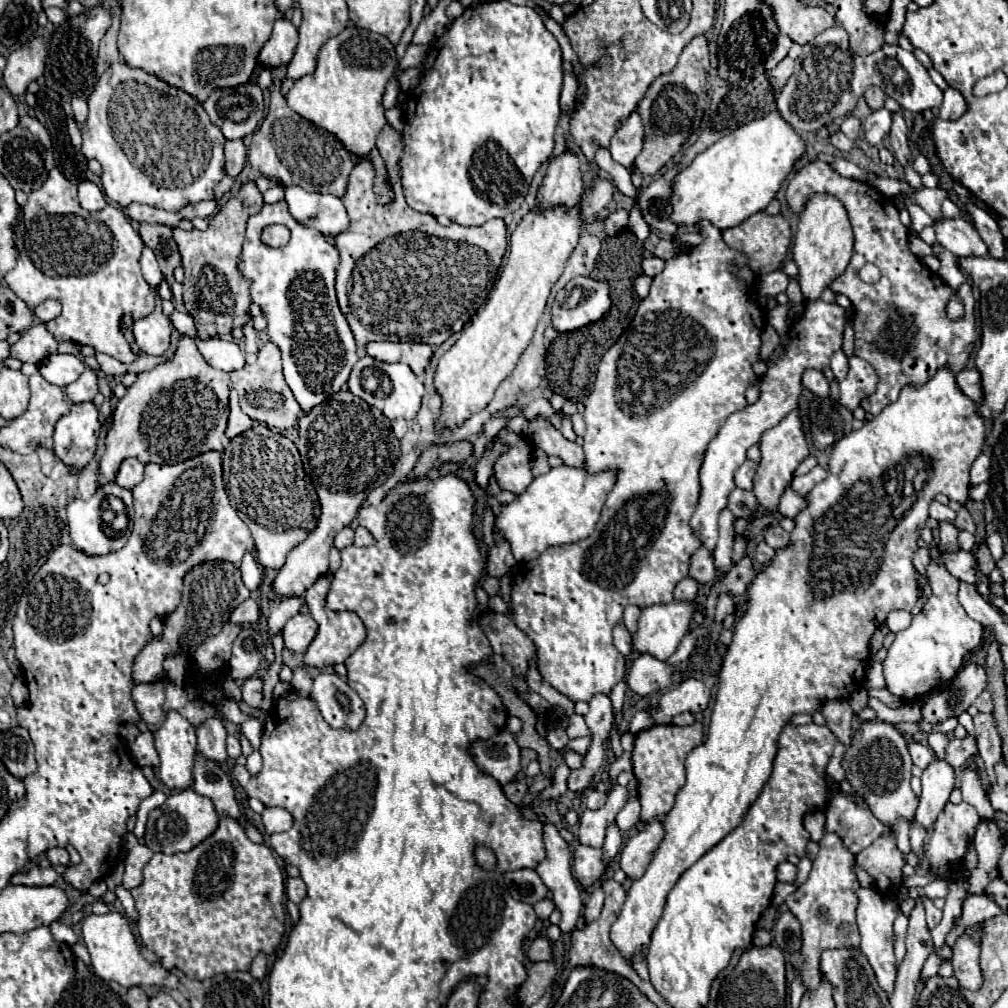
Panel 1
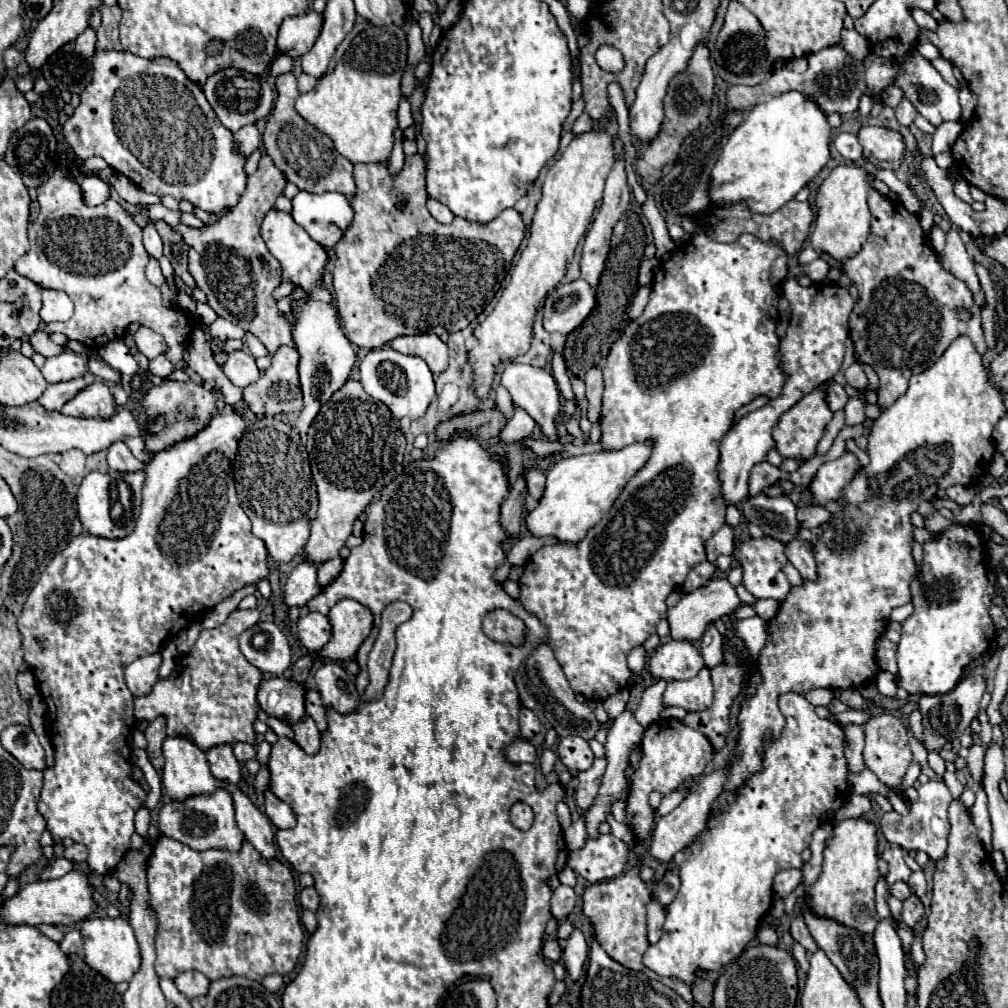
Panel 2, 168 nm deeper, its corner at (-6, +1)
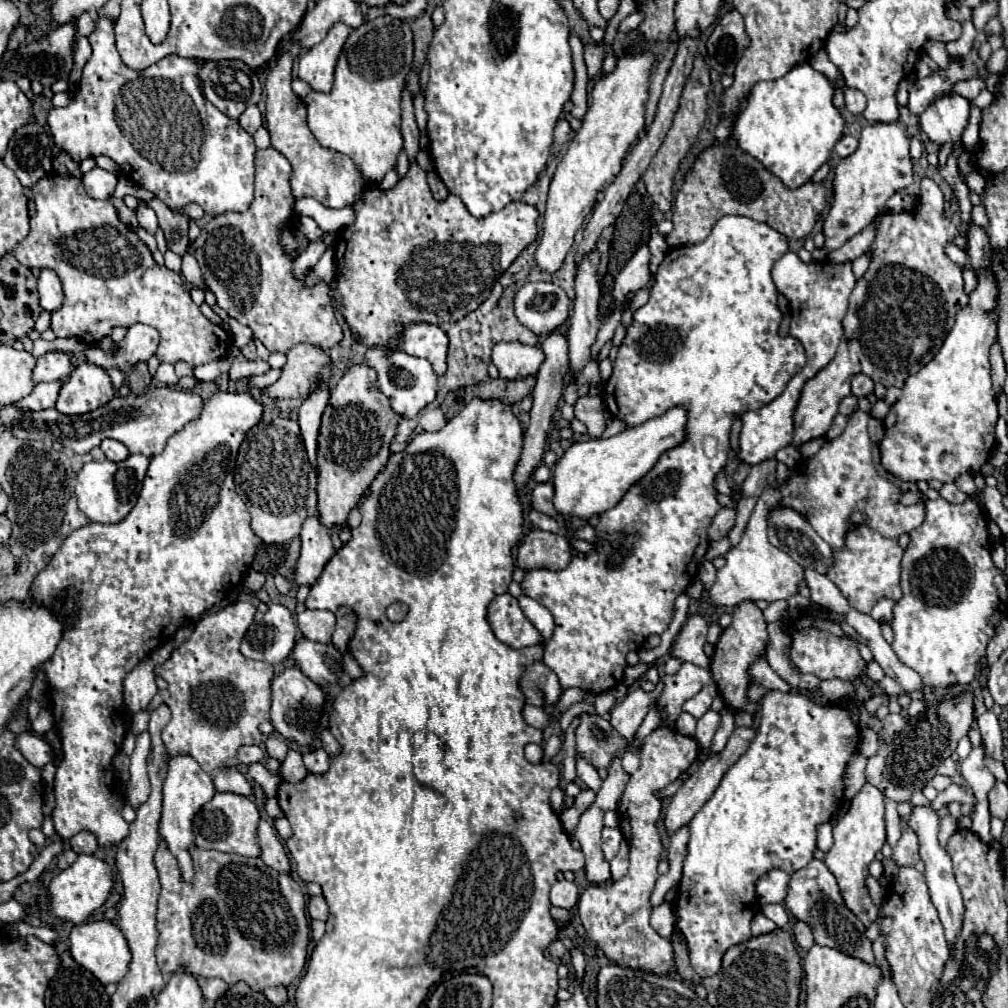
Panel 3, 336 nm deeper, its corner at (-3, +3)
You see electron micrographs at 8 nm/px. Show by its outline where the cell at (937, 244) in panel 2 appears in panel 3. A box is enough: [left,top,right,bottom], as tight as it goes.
[944,243,970,267]

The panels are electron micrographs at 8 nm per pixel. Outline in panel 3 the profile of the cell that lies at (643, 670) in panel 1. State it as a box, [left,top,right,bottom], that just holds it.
[670,615,710,669]

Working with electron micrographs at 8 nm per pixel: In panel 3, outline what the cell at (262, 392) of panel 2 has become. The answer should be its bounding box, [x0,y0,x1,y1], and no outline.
[262,345,330,399]

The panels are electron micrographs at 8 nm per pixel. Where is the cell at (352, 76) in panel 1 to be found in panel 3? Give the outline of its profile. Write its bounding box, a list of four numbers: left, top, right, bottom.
[304,15,412,185]

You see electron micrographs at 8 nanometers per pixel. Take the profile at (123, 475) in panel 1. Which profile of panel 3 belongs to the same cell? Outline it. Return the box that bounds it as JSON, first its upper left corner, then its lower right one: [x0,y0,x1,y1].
[100,439,130,461]

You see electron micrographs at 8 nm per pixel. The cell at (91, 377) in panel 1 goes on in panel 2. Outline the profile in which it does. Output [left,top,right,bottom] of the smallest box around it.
[37,377,87,411]

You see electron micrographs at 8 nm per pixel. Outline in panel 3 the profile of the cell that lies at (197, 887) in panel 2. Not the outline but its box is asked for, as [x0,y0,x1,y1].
[154,841,310,991]

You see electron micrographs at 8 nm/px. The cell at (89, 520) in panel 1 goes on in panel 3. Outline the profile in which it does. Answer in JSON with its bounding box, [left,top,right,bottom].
[74,455,150,525]

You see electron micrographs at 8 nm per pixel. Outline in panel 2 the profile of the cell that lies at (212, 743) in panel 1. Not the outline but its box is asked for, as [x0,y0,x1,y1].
[207,745,241,787]

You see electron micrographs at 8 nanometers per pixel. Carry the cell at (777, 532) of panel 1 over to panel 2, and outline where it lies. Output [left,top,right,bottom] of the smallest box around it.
[787,529,817,581]

